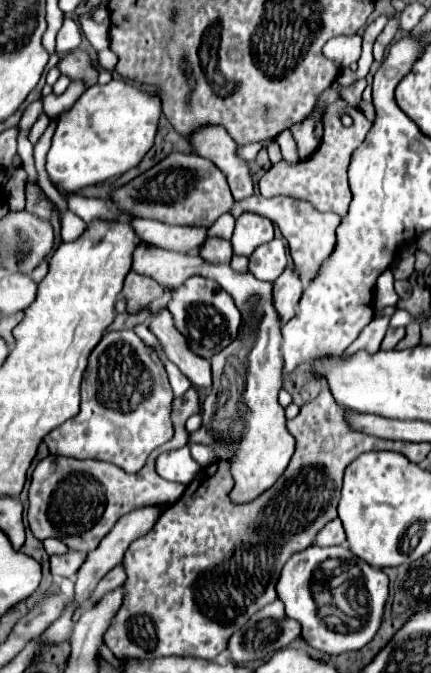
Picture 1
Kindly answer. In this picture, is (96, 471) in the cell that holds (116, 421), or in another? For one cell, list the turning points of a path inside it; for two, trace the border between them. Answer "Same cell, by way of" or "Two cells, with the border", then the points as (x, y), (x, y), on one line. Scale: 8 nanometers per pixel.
Two cells, with the border (50, 454), (80, 460), (101, 460), (116, 465), (118, 468), (125, 470), (125, 473), (137, 474), (146, 465), (150, 454), (167, 442)

